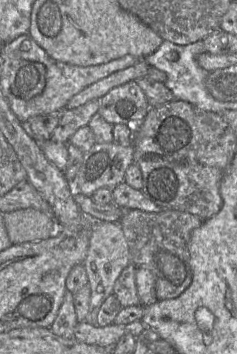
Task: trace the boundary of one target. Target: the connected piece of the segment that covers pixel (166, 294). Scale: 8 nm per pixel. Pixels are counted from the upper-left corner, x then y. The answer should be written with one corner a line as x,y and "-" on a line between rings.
171,209
161,212
126,210
121,218
120,225
128,242
131,260
137,269
146,268
154,275
158,301
177,298
190,286
193,273
190,266
189,243
192,231
203,221
194,214

